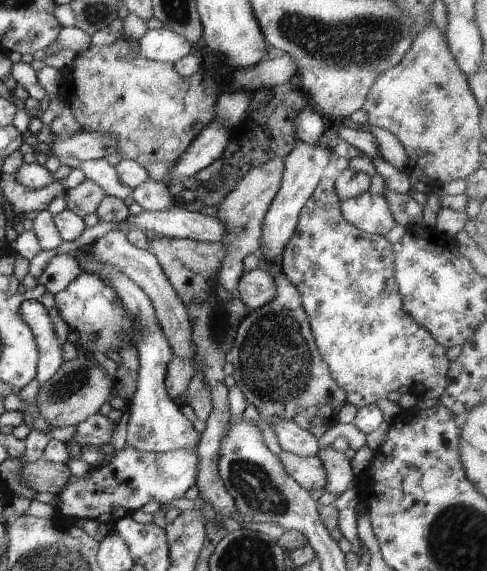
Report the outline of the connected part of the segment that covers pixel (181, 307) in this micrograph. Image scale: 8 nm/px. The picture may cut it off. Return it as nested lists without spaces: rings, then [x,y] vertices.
[[[125,230],[109,231],[103,235],[99,241],[95,241],[93,245],[85,247],[85,251],[89,251],[89,255],[93,255],[93,259],[119,267],[129,279],[136,285],[139,285],[153,307],[161,327],[161,332],[165,335],[172,353],[175,353],[179,359],[183,357],[185,361],[191,361],[195,355],[195,347],[193,347],[193,335],[191,335],[191,321],[187,315],[187,307],[185,303],[179,299],[179,295],[175,293],[175,289],[171,287],[171,283],[165,277],[165,273],[161,270],[157,259],[151,254],[151,251],[138,249],[128,241],[128,235]]]

